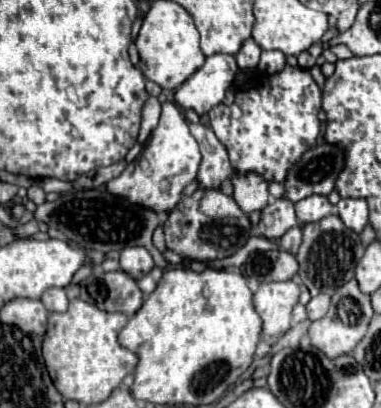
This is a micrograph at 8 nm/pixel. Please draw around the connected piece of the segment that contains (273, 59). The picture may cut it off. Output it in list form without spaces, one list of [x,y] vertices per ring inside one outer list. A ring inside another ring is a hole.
[[[263,50],[257,70],[271,76],[275,72],[281,72],[283,66],[285,66],[285,54],[283,52],[279,52],[279,50]]]

